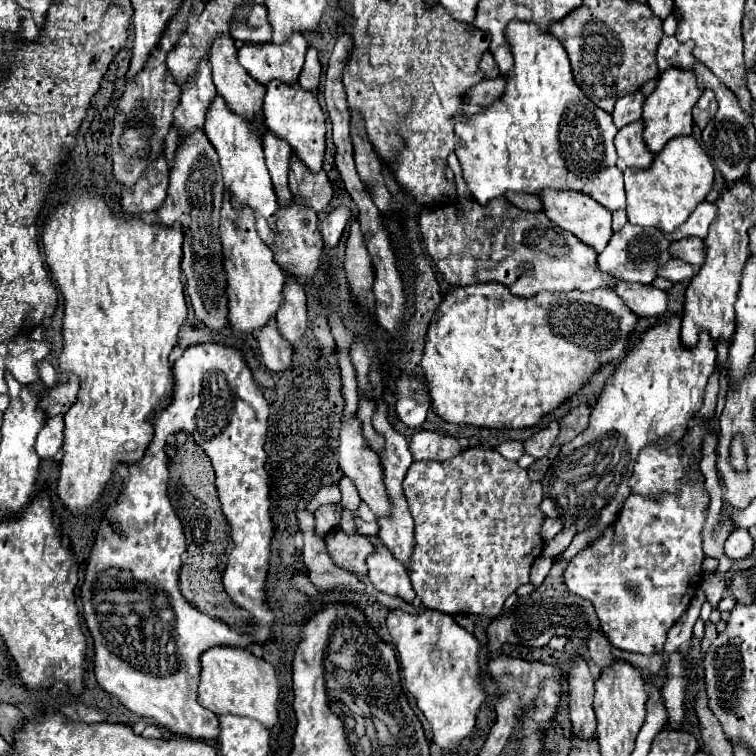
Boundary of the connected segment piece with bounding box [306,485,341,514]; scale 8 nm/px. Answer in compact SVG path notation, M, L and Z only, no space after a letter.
M336 485L326 486L319 490L313 497L306 510L314 514L314 512L325 504L338 504L341 501L341 493Z

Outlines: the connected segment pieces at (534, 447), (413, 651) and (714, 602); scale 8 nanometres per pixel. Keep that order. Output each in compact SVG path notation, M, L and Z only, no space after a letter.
M550 422L548 428L536 432L534 436L530 436L524 442L524 450L526 450L526 454L530 454L534 458L544 458L550 452L556 438L558 438L558 422Z
M392 610L386 626L398 650L402 682L424 712L434 742L446 752L460 750L462 740L474 732L476 714L486 700L478 664L478 640L456 624L450 614L438 610L428 610L418 616Z
M714 572L714 574L706 574L704 580L702 580L702 588L704 588L704 592L706 592L706 596L708 596L708 602L710 602L710 606L712 606L714 610L718 608L722 596L724 596L724 590L726 590L724 584L726 584L724 578L722 578L720 574L716 574L716 572Z

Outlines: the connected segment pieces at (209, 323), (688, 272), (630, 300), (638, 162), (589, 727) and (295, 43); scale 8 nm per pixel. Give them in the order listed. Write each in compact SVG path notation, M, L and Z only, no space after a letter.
M194 132L188 136L176 150L174 156L174 168L170 172L170 186L168 186L168 198L164 204L156 210L158 222L164 226L174 226L174 222L182 224L184 230L184 258L182 258L182 272L186 276L186 292L190 296L190 302L194 306L196 318L210 330L222 332L228 326L228 278L224 272L222 264L222 244L220 244L220 208L224 200L224 184L222 184L222 174L220 174L220 164L214 146L208 142L204 132Z
M670 260L668 264L664 264L664 268L660 268L660 276L672 280L672 282L682 282L682 280L688 280L694 276L694 266L684 262L684 260Z
M620 282L614 290L624 300L624 304L638 316L658 318L664 316L668 308L668 294L652 284Z
M642 120L632 122L618 130L614 138L614 146L618 152L618 162L616 166L624 172L626 168L640 168L646 170L650 168L654 156L648 152L648 148L642 142Z
M576 658L568 674L568 694L570 694L570 718L572 718L572 740L594 740L596 736L596 716L594 716L594 680L590 676L588 664Z
M296 32L296 36L290 36L284 44L246 44L238 50L238 60L248 70L248 74L264 86L272 80L294 84L302 72L306 50L308 44L304 36Z

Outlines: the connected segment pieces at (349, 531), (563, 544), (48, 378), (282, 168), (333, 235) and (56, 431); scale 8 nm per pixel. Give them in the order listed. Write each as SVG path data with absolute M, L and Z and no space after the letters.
M342 511L340 528L342 528L342 530L344 530L344 532L349 536L357 535L354 518L352 517L352 513L350 511Z
M570 526L570 528L562 530L556 538L552 538L552 540L548 540L548 542L544 544L542 556L544 556L544 558L556 558L558 554L562 554L562 552L568 548L568 544L572 542L574 534L576 534L576 526Z
M50 360L40 362L40 364L38 364L38 372L40 372L38 378L44 382L46 388L50 388L50 386L56 384L56 370L54 370L54 366L52 366Z
M268 132L268 138L264 138L264 154L266 154L266 164L272 176L274 192L278 196L280 204L288 204L292 194L288 188L288 172L290 172L290 158L292 158L292 148L282 144L272 132Z
M344 206L326 214L326 218L320 222L320 234L326 248L334 248L340 242L348 220L350 220L350 210Z
M54 416L46 420L44 428L38 432L38 438L36 438L36 452L40 458L48 460L58 454L62 446L62 430L64 430L62 416Z

